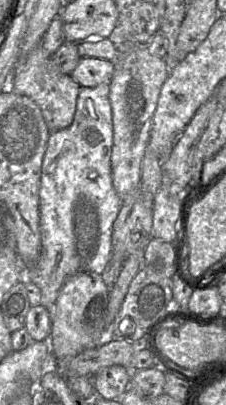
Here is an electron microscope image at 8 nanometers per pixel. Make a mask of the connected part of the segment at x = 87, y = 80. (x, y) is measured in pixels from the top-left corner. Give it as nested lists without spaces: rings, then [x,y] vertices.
[[[83,57],[70,73],[75,82],[83,87],[96,87],[109,83],[114,72],[112,61],[95,57]]]

